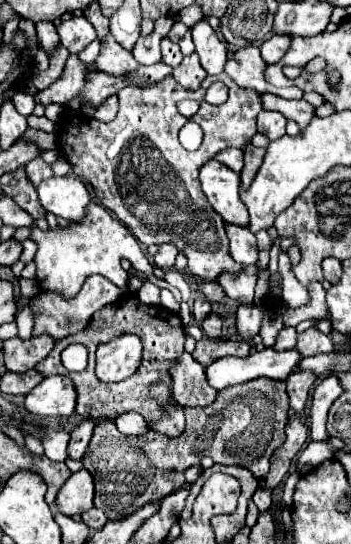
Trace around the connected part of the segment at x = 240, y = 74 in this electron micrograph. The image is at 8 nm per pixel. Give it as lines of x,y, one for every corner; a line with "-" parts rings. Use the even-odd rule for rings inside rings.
245,47
239,49
233,59
225,65
225,73
237,81
241,87
253,87
259,93
271,93
283,99
301,99
303,91
297,87
291,89
277,89
271,83
265,83
263,71
265,71
265,61
261,59
261,53
257,47

